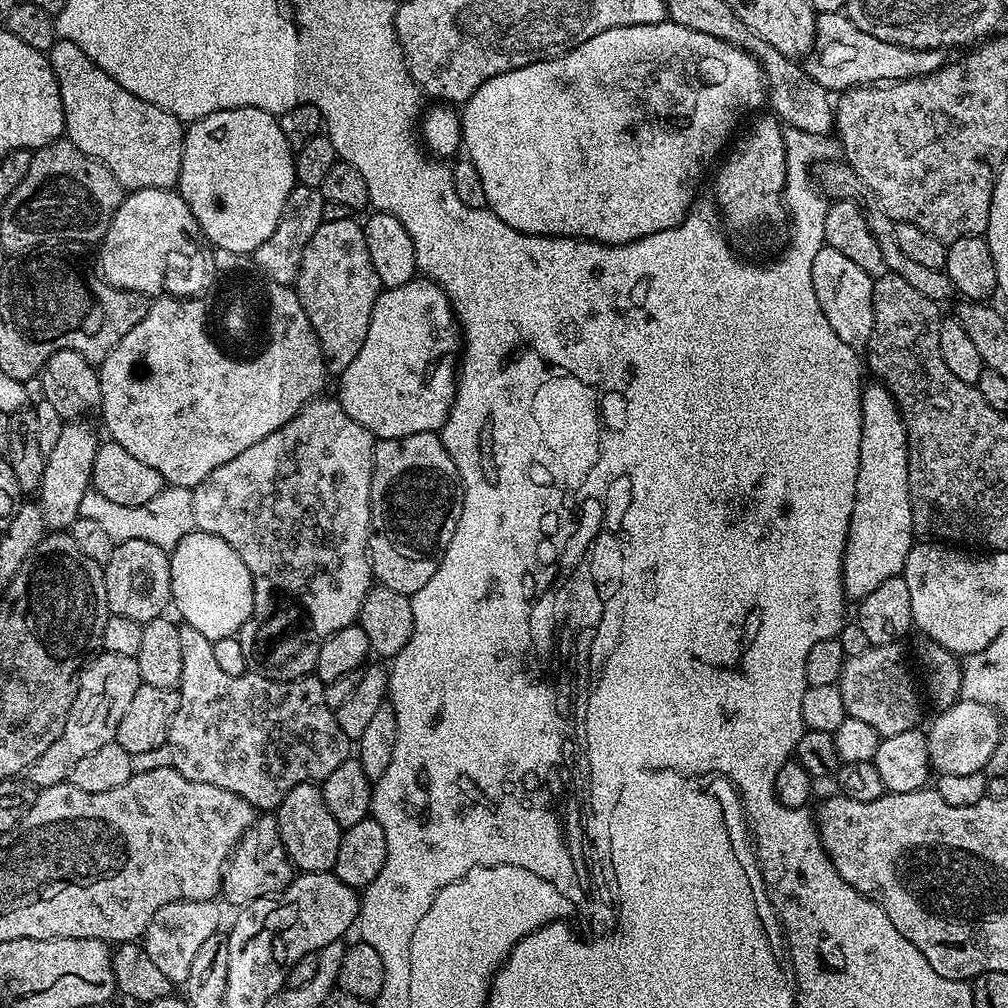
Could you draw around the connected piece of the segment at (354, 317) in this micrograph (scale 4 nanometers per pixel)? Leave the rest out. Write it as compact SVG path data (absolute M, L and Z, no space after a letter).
M354 220L324 222L314 230L314 238L310 238L302 254L294 285L332 374L344 372L358 358L358 350L366 342L366 330L370 330L374 302L382 291L378 274L374 274L374 262L370 262L370 250L366 250L364 229Z

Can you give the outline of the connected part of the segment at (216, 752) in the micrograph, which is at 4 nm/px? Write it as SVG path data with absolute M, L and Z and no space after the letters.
M181 623L178 639L182 649L182 678L178 689L178 710L170 722L168 745L172 767L194 782L210 782L222 786L230 794L238 794L257 810L275 810L299 784L322 782L342 762L353 755L354 744L342 734L336 713L326 706L325 684L315 674L297 680L272 680L267 674L255 676L252 670L242 676L225 674L214 659L212 641L194 630L194 626Z

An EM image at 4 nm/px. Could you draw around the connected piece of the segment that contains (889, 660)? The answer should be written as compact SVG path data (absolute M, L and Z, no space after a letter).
M903 643L874 644L866 654L849 656L840 671L838 687L842 694L842 706L847 715L874 726L881 738L902 734L902 730L917 727L920 720L920 696L908 669L908 656Z

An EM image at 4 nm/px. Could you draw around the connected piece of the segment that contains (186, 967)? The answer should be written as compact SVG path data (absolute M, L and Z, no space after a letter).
M179 900L170 902L170 906L162 906L154 918L150 918L150 926L143 934L142 943L146 954L170 978L173 986L182 986L190 974L190 965L194 962L198 949L206 938L217 935L220 928L220 908L216 900Z

